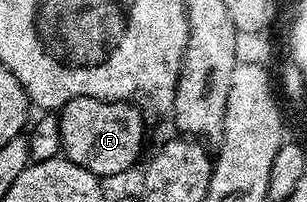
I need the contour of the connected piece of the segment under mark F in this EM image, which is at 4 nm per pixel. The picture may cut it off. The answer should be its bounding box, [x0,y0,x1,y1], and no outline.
[58,96,144,178]

